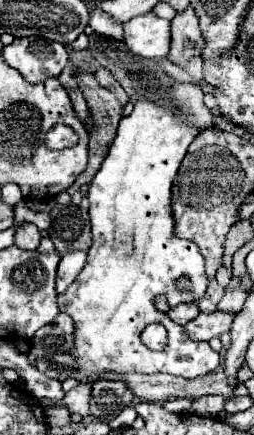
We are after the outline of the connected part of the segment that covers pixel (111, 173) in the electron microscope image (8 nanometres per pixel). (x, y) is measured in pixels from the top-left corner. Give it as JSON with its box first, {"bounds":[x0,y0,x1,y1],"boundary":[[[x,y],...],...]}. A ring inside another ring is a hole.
{"bounds":[57,80,219,378],"boundary":[[[173,80],[173,86],[165,88],[165,96],[161,96],[159,104],[157,100],[139,98],[135,102],[135,108],[129,116],[121,118],[117,128],[117,138],[111,144],[111,150],[107,158],[103,160],[101,170],[95,174],[93,182],[89,184],[89,218],[91,218],[91,230],[93,230],[93,244],[87,252],[87,264],[77,276],[77,280],[57,298],[61,312],[69,314],[75,322],[75,336],[77,344],[71,352],[79,364],[79,368],[85,376],[91,376],[95,372],[139,372],[139,374],[177,374],[183,378],[197,378],[213,372],[219,366],[219,354],[211,350],[207,342],[191,340],[185,326],[175,324],[169,314],[163,314],[155,308],[155,296],[165,294],[169,296],[171,308],[187,302],[195,302],[203,298],[209,276],[205,272],[205,260],[199,252],[199,246],[191,240],[175,236],[175,222],[173,222],[173,210],[171,210],[171,198],[173,198],[173,180],[179,172],[181,160],[187,154],[189,144],[197,138],[201,130],[207,126],[213,126],[215,116],[211,110],[203,104],[203,92],[193,82],[179,82]],[[189,276],[193,288],[189,292],[179,292],[175,288],[175,278]],[[151,322],[159,322],[169,332],[169,344],[155,352],[149,350],[139,334],[143,328]]]}

